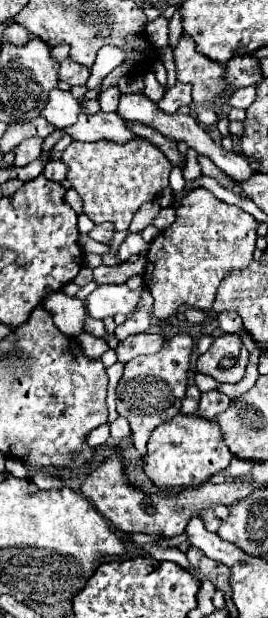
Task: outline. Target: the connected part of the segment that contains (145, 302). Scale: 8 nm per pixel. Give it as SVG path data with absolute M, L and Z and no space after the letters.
M145 288L141 294L139 307L127 317L125 323L121 323L115 329L115 335L119 341L123 341L129 335L137 335L137 333L145 333L149 329L151 323L151 305L153 305L153 298L148 289Z

